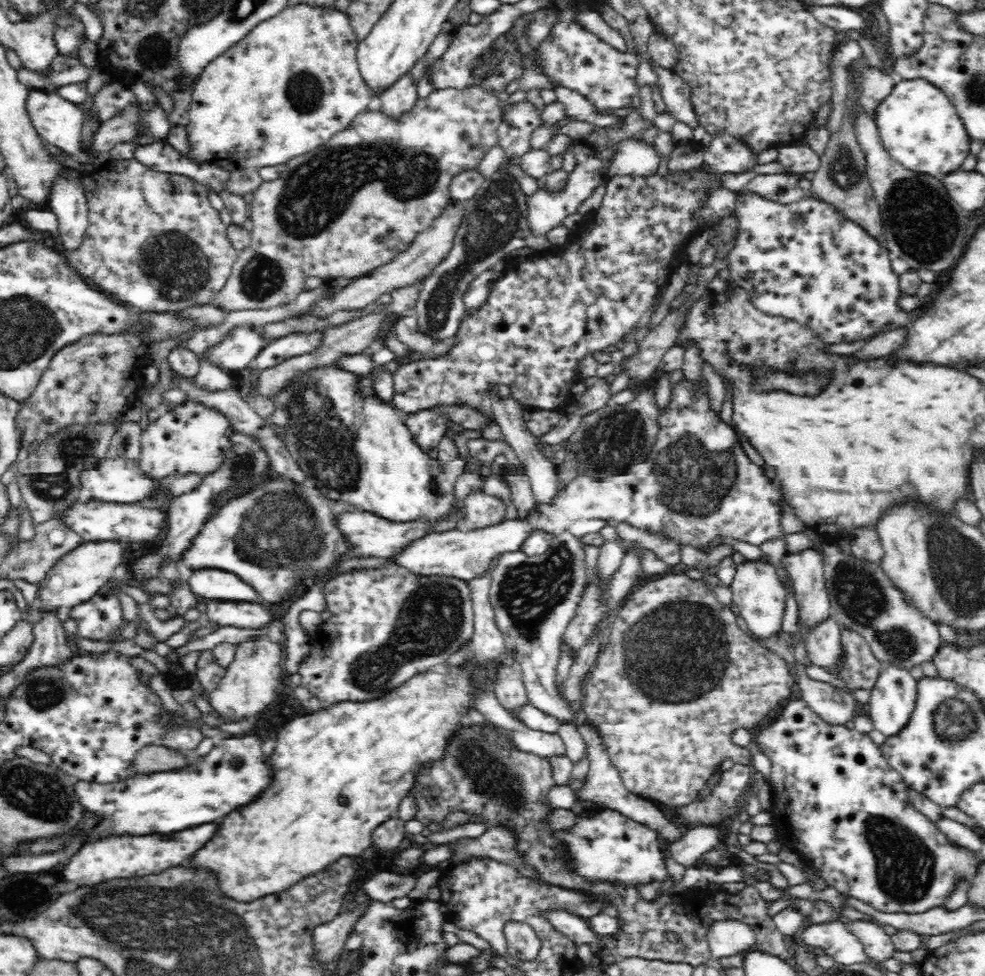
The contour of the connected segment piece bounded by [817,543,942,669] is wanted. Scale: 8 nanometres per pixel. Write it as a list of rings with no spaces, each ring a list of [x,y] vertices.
[[[826,543],[817,547],[822,553],[829,603],[841,626],[861,634],[880,662],[894,661],[911,669],[932,661],[942,641],[938,624],[908,599],[908,594],[887,575],[882,561],[861,562],[836,544]]]

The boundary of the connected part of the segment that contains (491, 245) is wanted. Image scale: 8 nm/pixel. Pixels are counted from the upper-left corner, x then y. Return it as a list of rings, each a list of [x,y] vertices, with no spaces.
[[[495,171],[483,182],[479,191],[465,202],[465,215],[450,252],[433,268],[419,293],[415,308],[419,315],[417,330],[421,334],[441,342],[452,340],[461,318],[465,316],[462,294],[470,282],[481,272],[490,270],[498,261],[505,260],[513,251],[532,246],[532,240],[536,238],[527,221],[526,198],[516,178],[512,178],[508,172]]]

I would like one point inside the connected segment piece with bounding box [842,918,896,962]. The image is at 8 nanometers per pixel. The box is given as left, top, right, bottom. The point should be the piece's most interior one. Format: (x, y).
(877, 944)

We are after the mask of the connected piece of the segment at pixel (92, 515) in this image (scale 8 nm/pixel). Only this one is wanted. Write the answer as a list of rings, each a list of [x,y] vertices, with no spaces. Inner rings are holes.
[[[91,499],[84,504],[77,500],[70,500],[68,510],[59,517],[68,528],[75,530],[85,541],[112,540],[113,537],[118,537],[130,546],[131,543],[146,545],[156,542],[159,544],[156,538],[166,524],[165,515],[160,509],[150,508],[141,503],[120,504]]]

